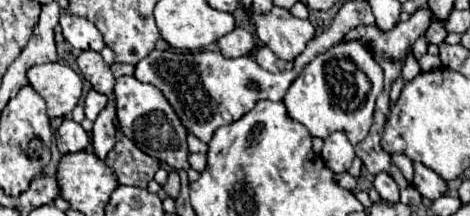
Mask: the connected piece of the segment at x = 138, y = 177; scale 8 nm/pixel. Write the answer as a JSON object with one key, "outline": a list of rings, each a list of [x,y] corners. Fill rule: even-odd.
{"outline":[[[116,128],[116,146],[110,150],[106,166],[116,174],[118,184],[146,188],[160,168],[160,160],[144,154],[132,140],[128,140],[120,132],[120,128]]]}

